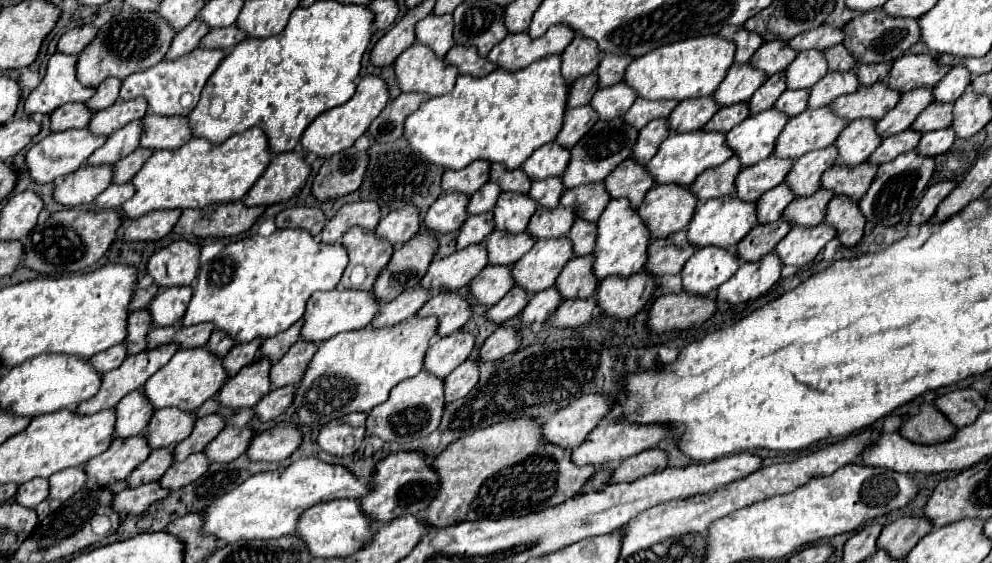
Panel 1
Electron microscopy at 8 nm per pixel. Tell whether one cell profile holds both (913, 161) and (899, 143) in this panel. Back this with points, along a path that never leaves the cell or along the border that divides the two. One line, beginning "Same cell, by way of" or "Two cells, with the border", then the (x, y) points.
Two cells, with the border (878, 165), (894, 160), (897, 156), (903, 154), (903, 152), (908, 152), (909, 150), (916, 149)

